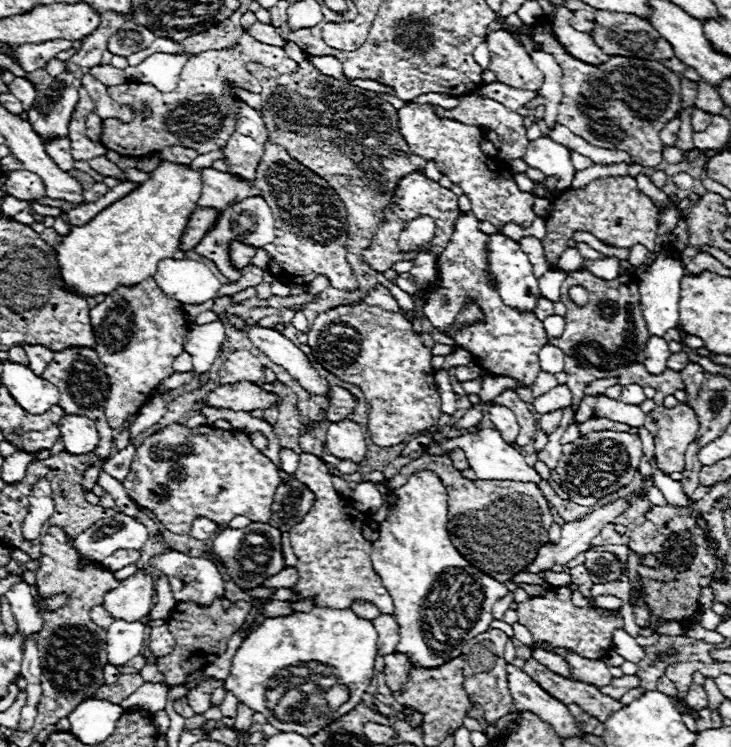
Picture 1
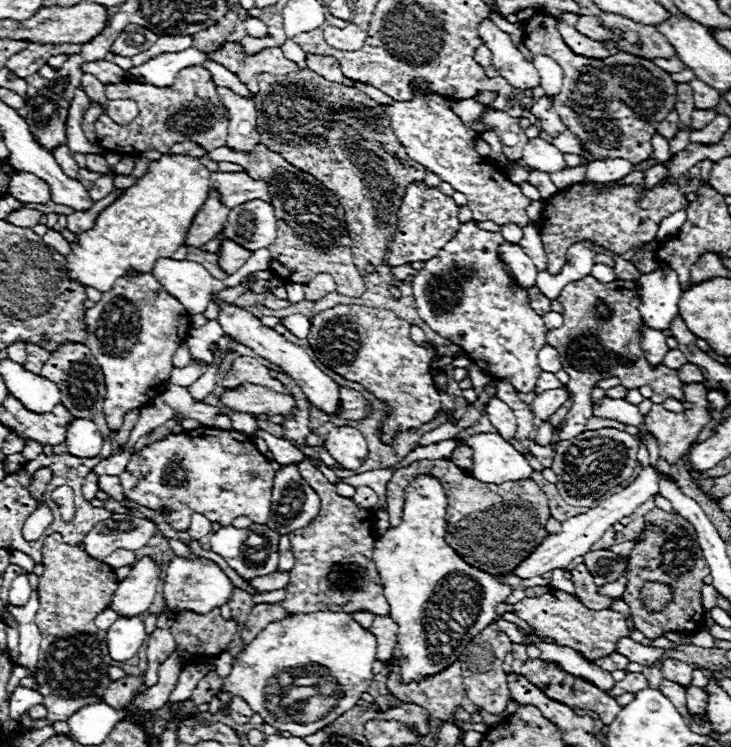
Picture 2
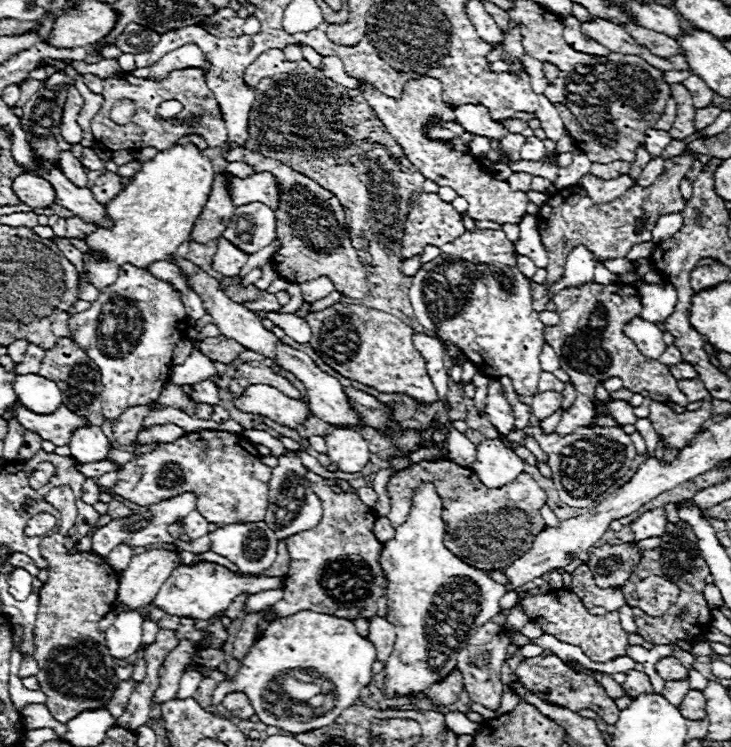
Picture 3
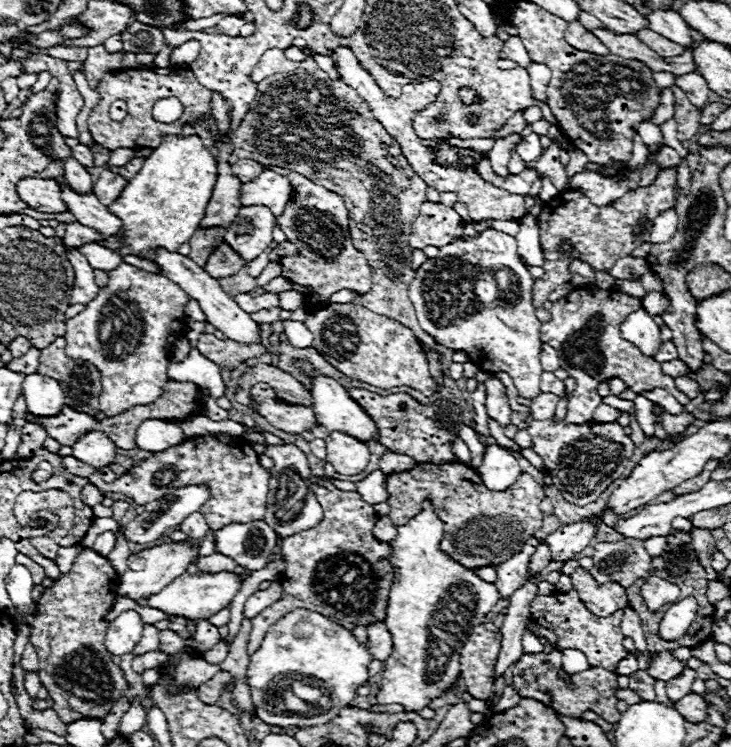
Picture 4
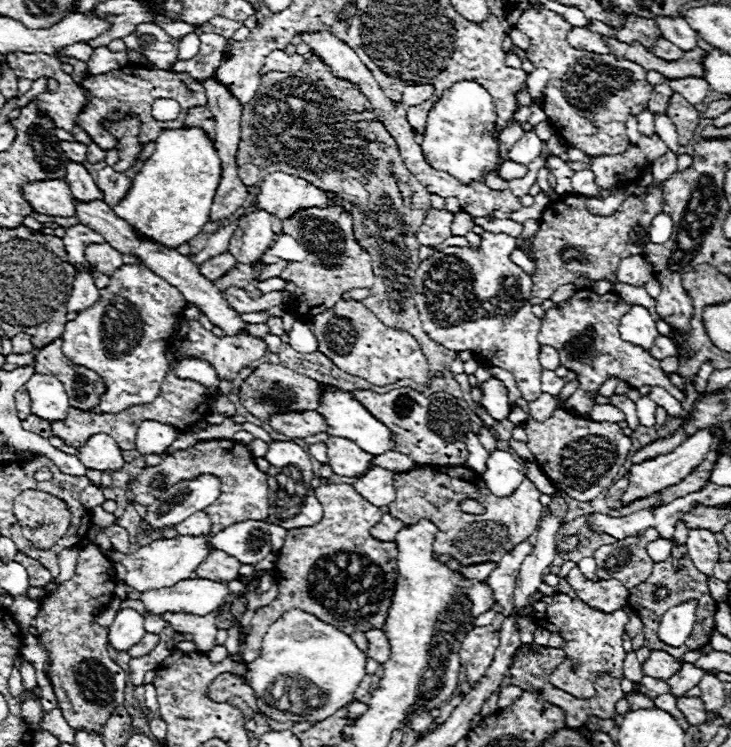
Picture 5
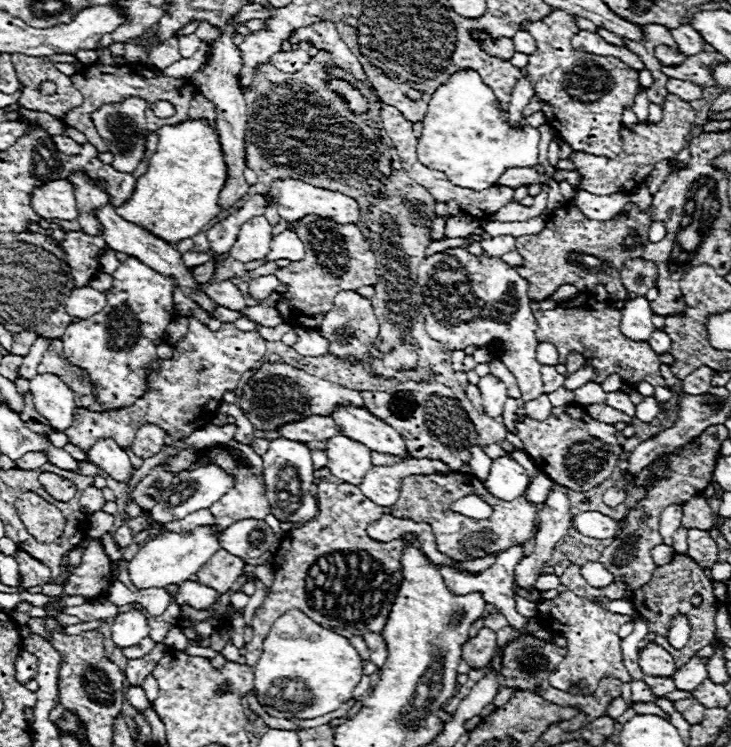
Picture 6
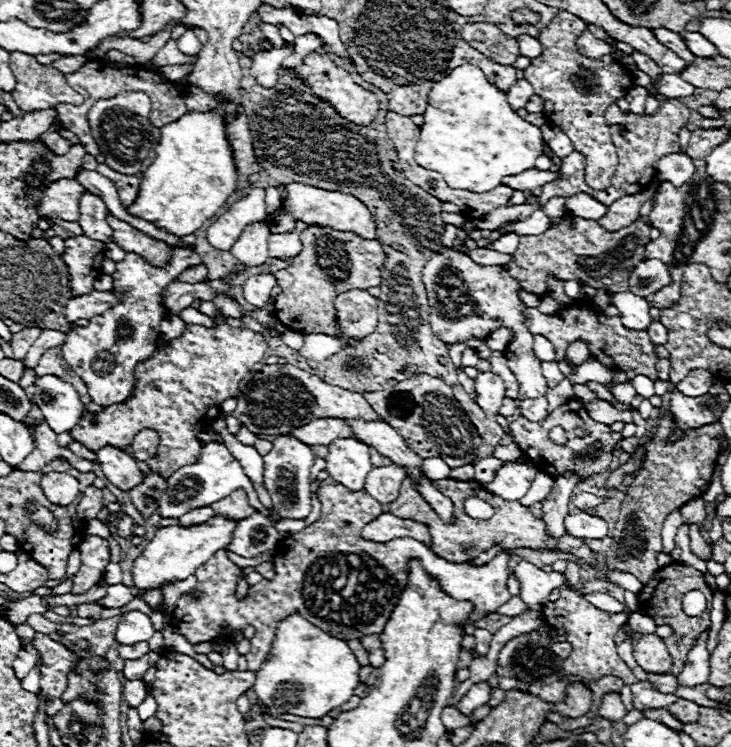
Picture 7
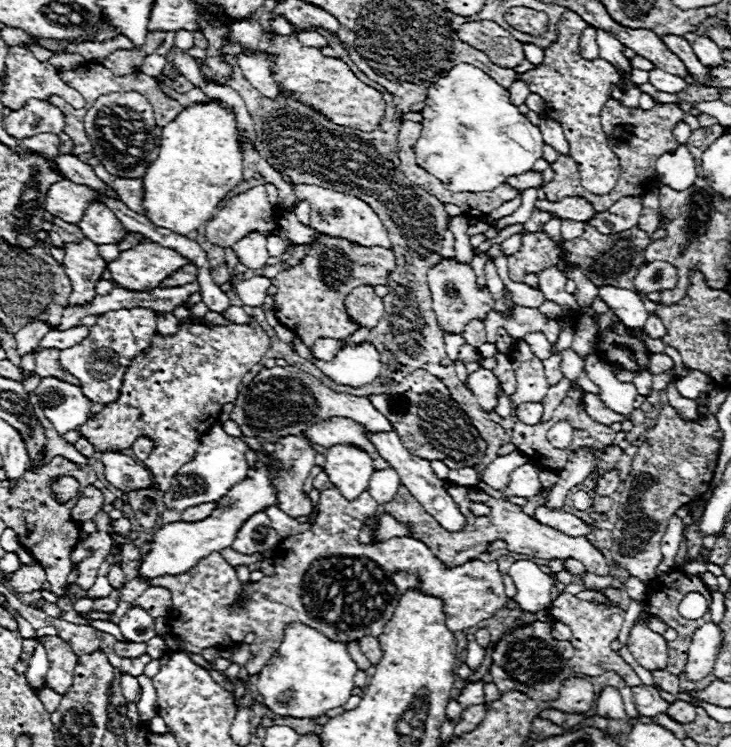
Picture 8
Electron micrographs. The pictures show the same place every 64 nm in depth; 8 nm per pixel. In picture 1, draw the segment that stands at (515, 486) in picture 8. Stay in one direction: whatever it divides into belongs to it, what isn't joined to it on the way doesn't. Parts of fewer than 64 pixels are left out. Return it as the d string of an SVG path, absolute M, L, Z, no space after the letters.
M482 428L478 432L468 432L464 436L458 436L458 438L452 438L452 440L446 440L444 444L436 444L432 446L426 454L440 454L440 452L450 452L454 446L460 446L468 458L468 464L470 468L476 472L476 476L480 480L528 480L528 482L540 482L542 478L536 474L536 470L528 468L524 464L524 458L510 446L502 440L500 432L494 430L494 428Z

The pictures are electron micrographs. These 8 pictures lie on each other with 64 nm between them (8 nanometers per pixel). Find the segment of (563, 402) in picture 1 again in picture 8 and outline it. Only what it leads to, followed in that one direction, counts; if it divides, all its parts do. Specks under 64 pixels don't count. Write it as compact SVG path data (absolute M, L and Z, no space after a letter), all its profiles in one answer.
M528 402L528 404L518 404L516 406L516 416L520 422L524 424L538 424L544 412L544 404L542 402Z

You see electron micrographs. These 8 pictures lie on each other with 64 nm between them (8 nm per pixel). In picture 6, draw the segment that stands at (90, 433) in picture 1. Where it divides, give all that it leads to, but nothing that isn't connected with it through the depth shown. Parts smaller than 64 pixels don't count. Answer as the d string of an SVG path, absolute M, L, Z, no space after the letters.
M112 438L96 440L96 444L90 450L86 450L86 462L104 470L118 482L126 482L134 472L124 448L120 448Z

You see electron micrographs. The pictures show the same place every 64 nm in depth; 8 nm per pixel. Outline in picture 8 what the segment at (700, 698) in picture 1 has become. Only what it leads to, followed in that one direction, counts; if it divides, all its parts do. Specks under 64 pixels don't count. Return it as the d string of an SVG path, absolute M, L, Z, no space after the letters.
M676 700L676 702L670 704L670 708L666 710L666 714L672 720L680 722L680 724L688 724L688 722L692 722L696 718L696 706L692 706L692 704L684 702L684 700Z

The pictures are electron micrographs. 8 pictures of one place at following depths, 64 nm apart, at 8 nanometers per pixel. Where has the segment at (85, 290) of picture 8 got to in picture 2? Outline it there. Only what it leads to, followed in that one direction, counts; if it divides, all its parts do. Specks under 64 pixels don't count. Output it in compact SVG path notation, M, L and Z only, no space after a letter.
M116 188L114 192L110 192L104 200L98 200L98 202L94 202L92 204L92 208L88 210L88 212L72 212L70 216L68 216L68 230L70 232L84 232L84 230L90 230L92 226L94 226L94 220L96 220L96 216L108 206L108 204L112 204L120 194L122 194L124 190L122 188Z

